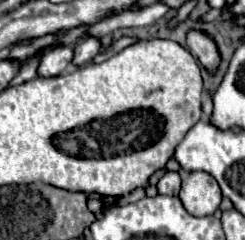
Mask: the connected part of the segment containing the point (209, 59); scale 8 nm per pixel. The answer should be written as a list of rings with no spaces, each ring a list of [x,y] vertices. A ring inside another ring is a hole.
[[[196,29],[188,31],[186,33],[186,45],[208,73],[216,73],[216,69],[220,65],[220,51],[218,51],[216,41],[208,33],[196,31]]]

